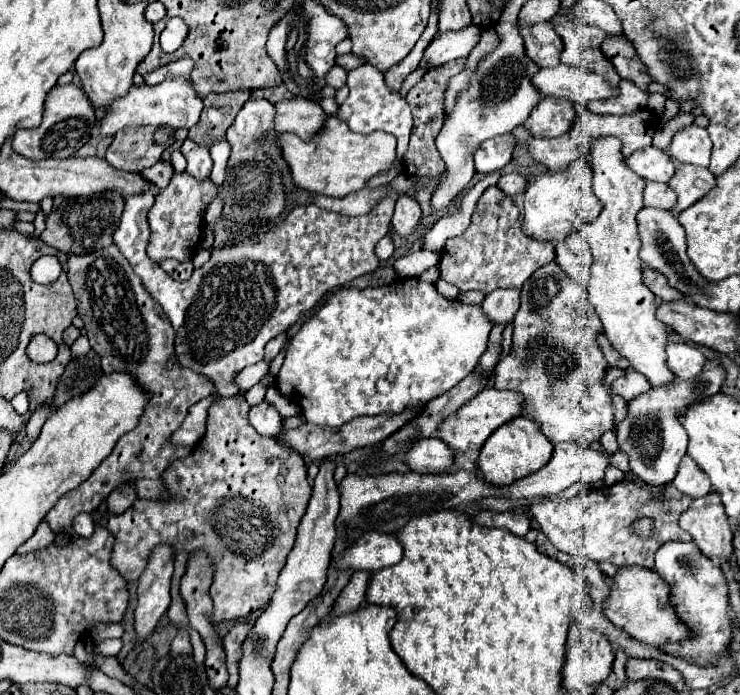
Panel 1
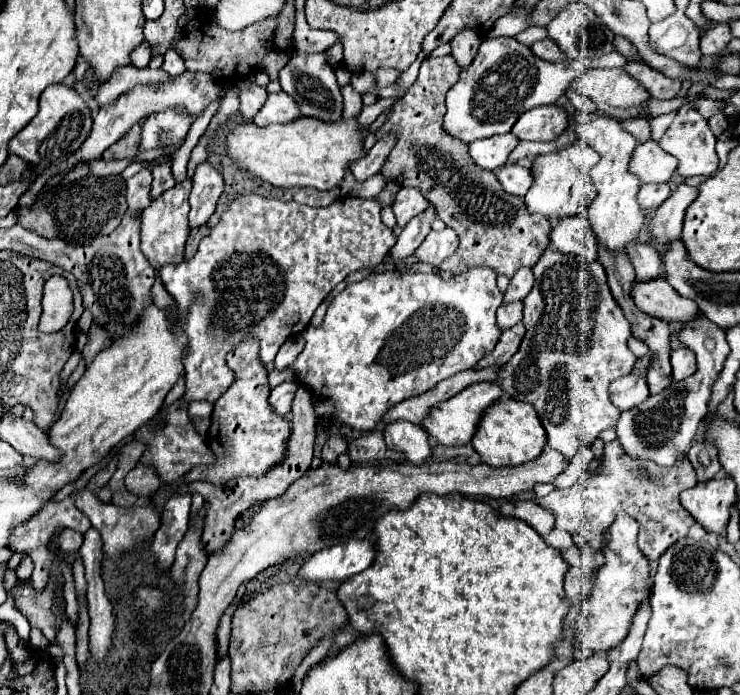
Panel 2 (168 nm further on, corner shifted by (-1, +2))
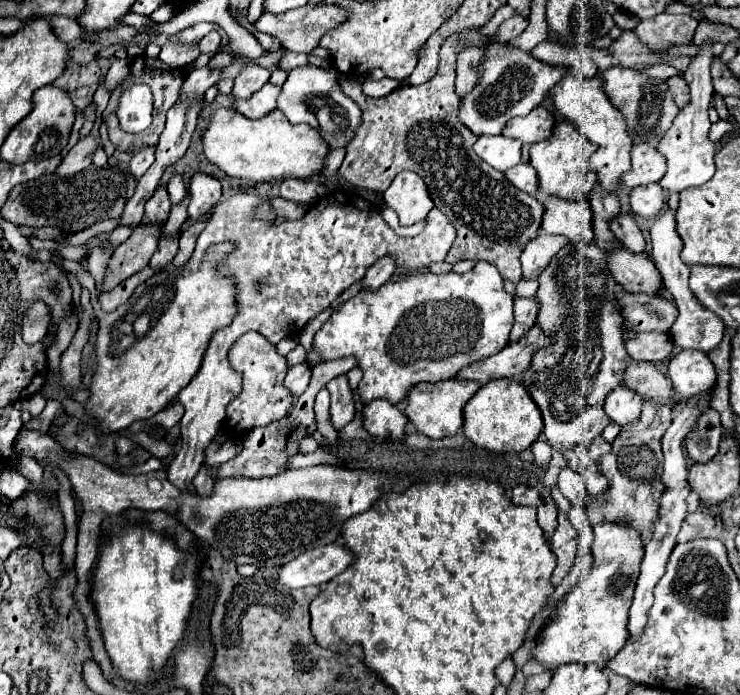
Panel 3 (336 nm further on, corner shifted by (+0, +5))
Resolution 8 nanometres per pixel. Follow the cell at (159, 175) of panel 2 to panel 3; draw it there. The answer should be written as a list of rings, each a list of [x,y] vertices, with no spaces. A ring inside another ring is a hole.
[[[163,185],[157,187],[157,191],[153,193],[153,197],[147,201],[145,205],[145,217],[143,217],[143,223],[165,223],[167,221],[167,215],[169,215],[169,209],[171,209],[171,201],[169,201],[169,193]]]

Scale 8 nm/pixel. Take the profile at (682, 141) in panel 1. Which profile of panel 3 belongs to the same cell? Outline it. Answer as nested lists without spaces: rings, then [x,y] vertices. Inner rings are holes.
[[[705,43],[703,45],[703,51],[693,57],[689,69],[683,73],[683,77],[685,77],[689,89],[691,89],[691,99],[677,113],[677,119],[673,119],[673,127],[669,127],[669,131],[665,131],[665,135],[661,137],[661,143],[657,147],[667,157],[667,173],[659,181],[659,185],[663,189],[667,189],[667,191],[677,191],[679,193],[683,189],[703,185],[715,173],[715,153],[717,151],[715,151],[715,143],[709,139],[711,121],[707,117],[709,99],[711,99],[711,93],[713,93],[711,75],[709,75],[711,59],[713,59],[711,43]]]

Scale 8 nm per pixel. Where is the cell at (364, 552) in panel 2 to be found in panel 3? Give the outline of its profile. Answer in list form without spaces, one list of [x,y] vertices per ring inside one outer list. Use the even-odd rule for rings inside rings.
[[[329,543],[313,547],[281,567],[279,583],[291,589],[323,585],[343,573],[347,567],[351,567],[353,559],[355,555],[345,545]]]

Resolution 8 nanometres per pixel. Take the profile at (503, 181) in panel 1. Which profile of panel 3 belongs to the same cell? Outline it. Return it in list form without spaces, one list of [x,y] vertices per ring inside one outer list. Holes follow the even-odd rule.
[[[519,163],[517,167],[511,167],[509,171],[505,171],[505,177],[519,189],[525,193],[535,193],[537,191],[537,173],[531,165]]]

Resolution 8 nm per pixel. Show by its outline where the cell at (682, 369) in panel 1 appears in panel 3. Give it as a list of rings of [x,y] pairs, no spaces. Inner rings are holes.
[[[683,349],[669,361],[669,379],[675,391],[687,399],[715,387],[715,367],[703,351]]]

